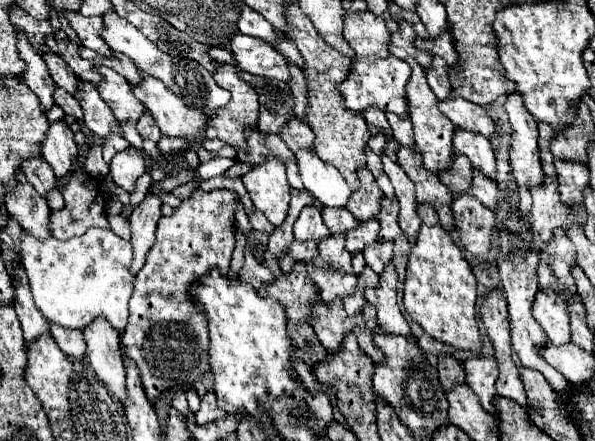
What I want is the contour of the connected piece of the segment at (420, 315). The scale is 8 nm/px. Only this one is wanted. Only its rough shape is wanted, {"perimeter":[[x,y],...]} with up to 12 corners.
{"perimeter":[[417,204],[403,304],[439,342],[481,350],[475,276]]}

